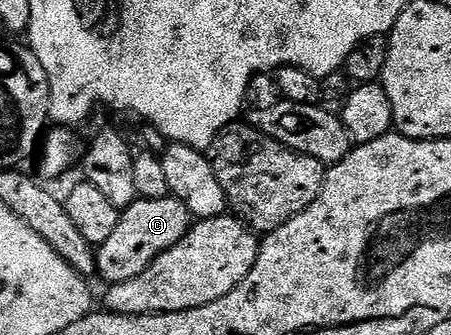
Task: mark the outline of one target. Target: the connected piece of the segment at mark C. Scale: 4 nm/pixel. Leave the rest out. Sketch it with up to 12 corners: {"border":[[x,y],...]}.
{"border":[[171,195],[138,199],[96,249],[108,285],[142,275],[194,218]]}

